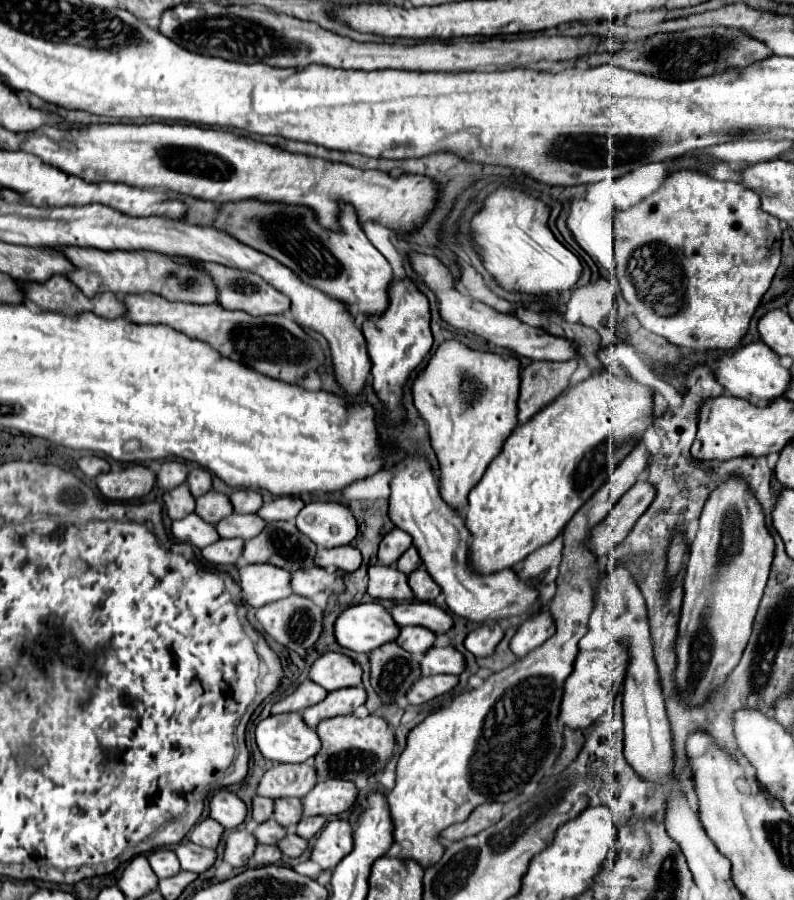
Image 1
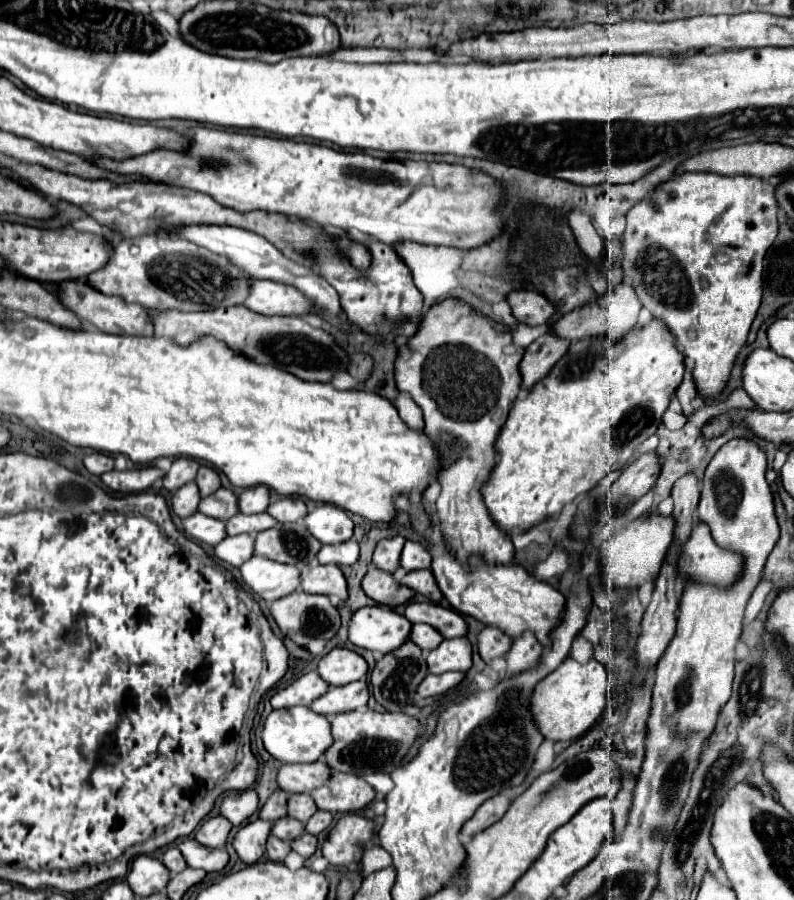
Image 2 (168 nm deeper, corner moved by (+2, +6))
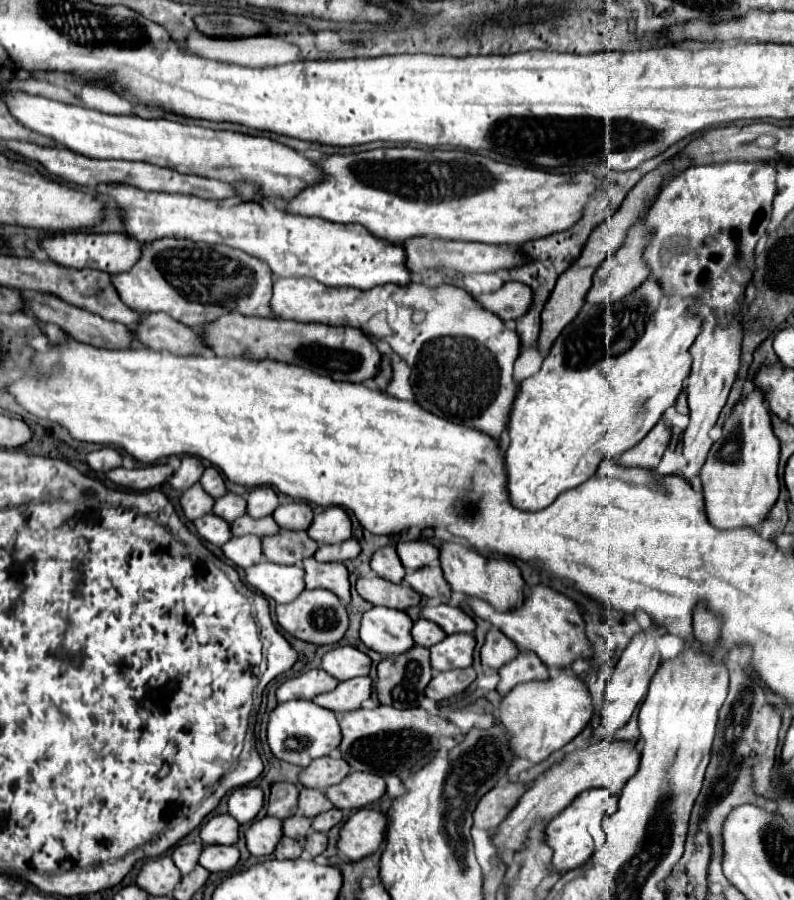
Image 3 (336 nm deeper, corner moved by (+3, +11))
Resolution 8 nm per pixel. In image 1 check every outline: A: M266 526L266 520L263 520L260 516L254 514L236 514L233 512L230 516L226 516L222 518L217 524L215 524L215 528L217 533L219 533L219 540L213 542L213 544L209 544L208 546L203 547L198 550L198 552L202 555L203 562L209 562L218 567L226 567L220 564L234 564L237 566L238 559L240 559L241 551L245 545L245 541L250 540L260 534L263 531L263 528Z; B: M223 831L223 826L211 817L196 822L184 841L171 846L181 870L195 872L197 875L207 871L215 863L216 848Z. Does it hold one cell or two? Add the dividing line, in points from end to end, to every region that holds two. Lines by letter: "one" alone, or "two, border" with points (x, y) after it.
A: two, border (220, 538), (241, 537), (245, 540)
B: two, border (187, 839), (203, 847), (215, 849)

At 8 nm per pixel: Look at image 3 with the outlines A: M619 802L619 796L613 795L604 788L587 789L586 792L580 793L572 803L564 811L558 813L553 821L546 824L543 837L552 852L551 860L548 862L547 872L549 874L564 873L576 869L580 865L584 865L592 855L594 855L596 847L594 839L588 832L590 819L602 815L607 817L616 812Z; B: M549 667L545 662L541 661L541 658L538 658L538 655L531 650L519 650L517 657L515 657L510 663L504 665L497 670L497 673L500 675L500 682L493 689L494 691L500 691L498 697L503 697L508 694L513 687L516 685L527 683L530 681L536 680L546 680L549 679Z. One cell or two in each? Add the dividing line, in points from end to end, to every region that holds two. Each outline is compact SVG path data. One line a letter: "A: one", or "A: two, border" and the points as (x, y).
A: one
B: one

